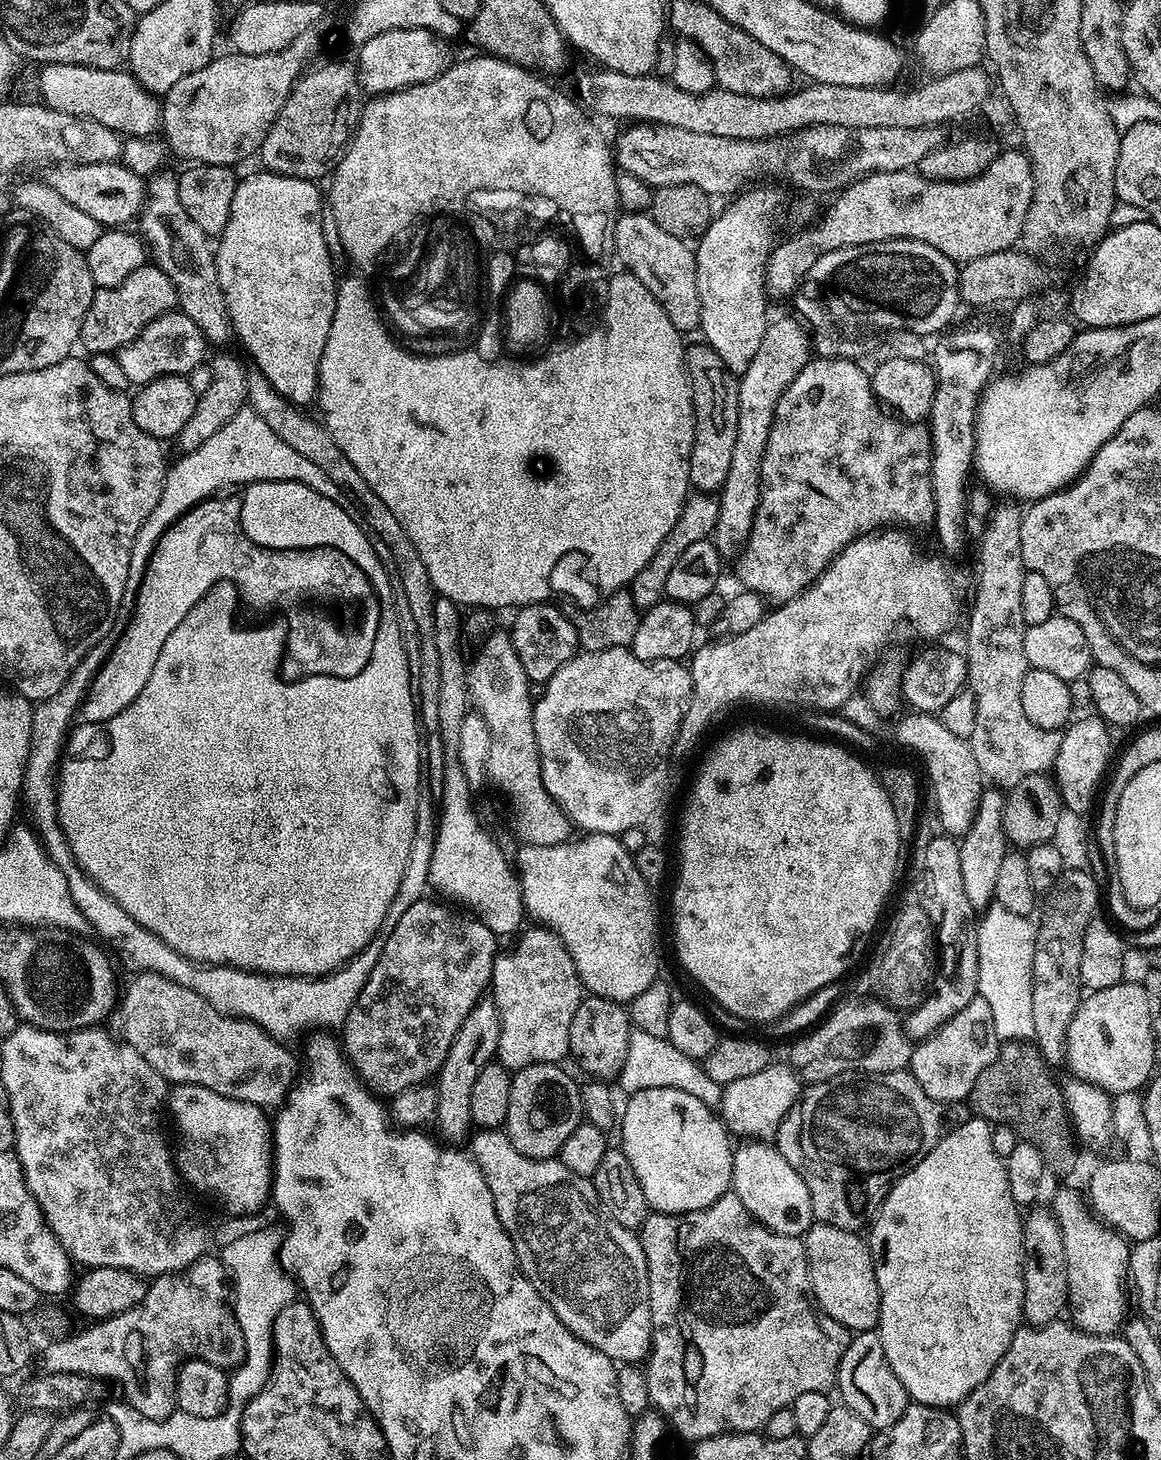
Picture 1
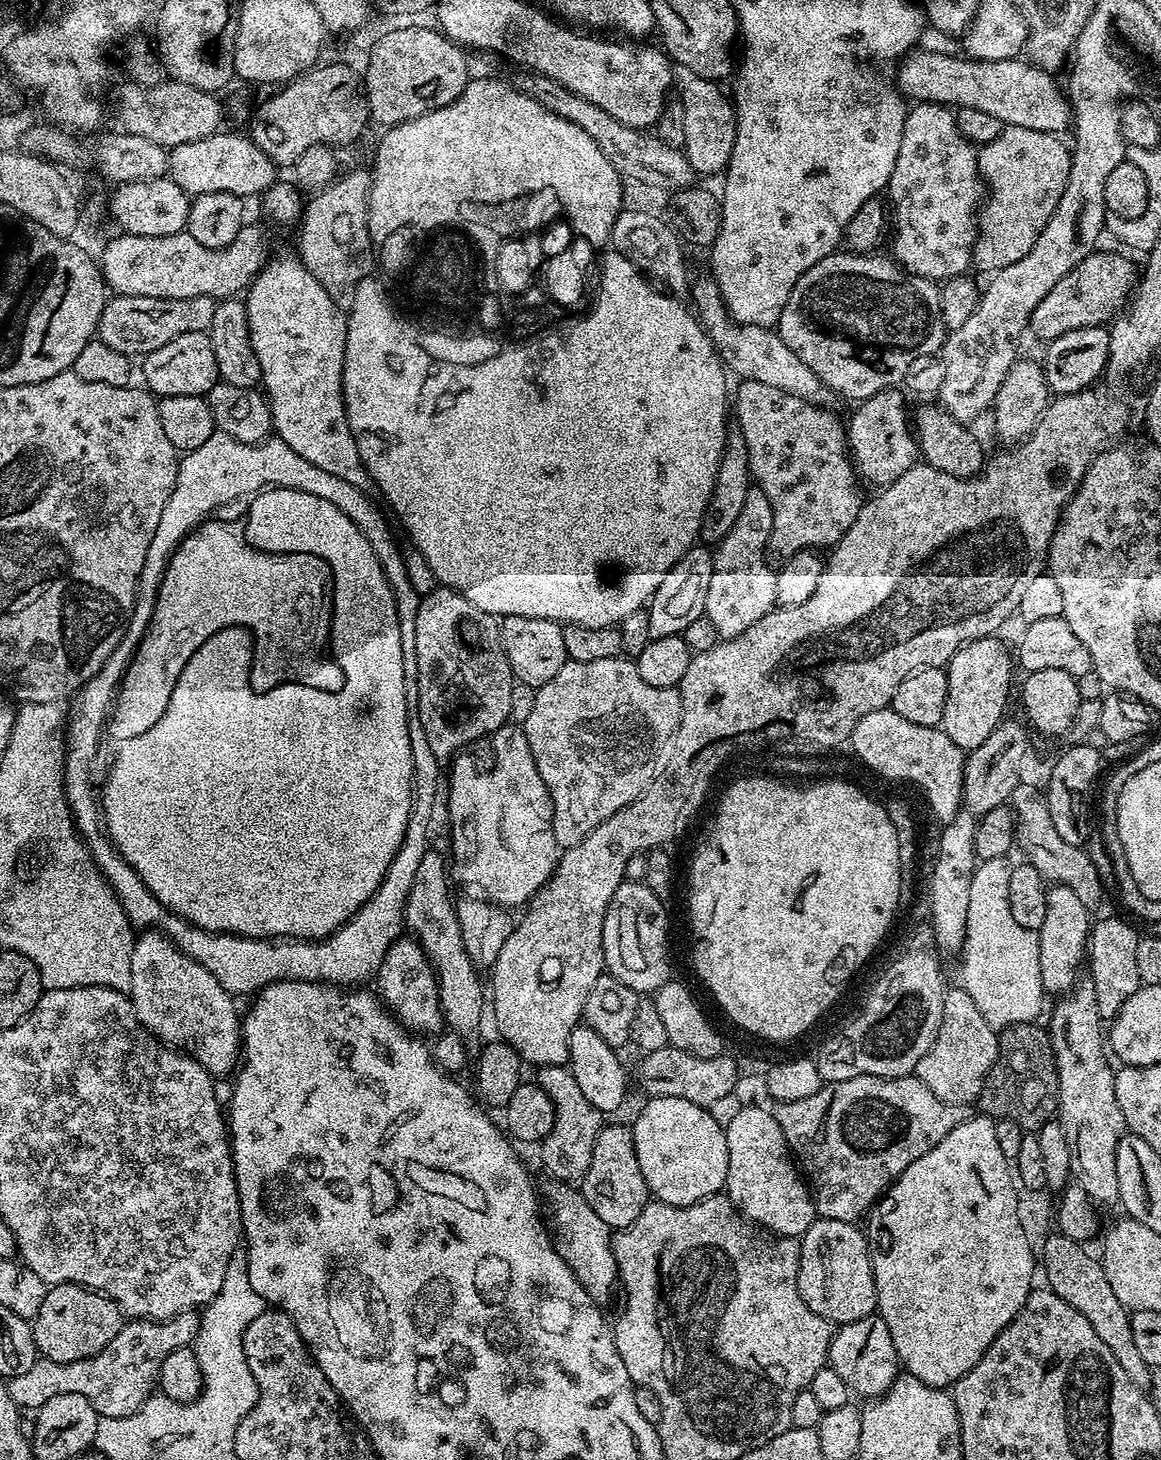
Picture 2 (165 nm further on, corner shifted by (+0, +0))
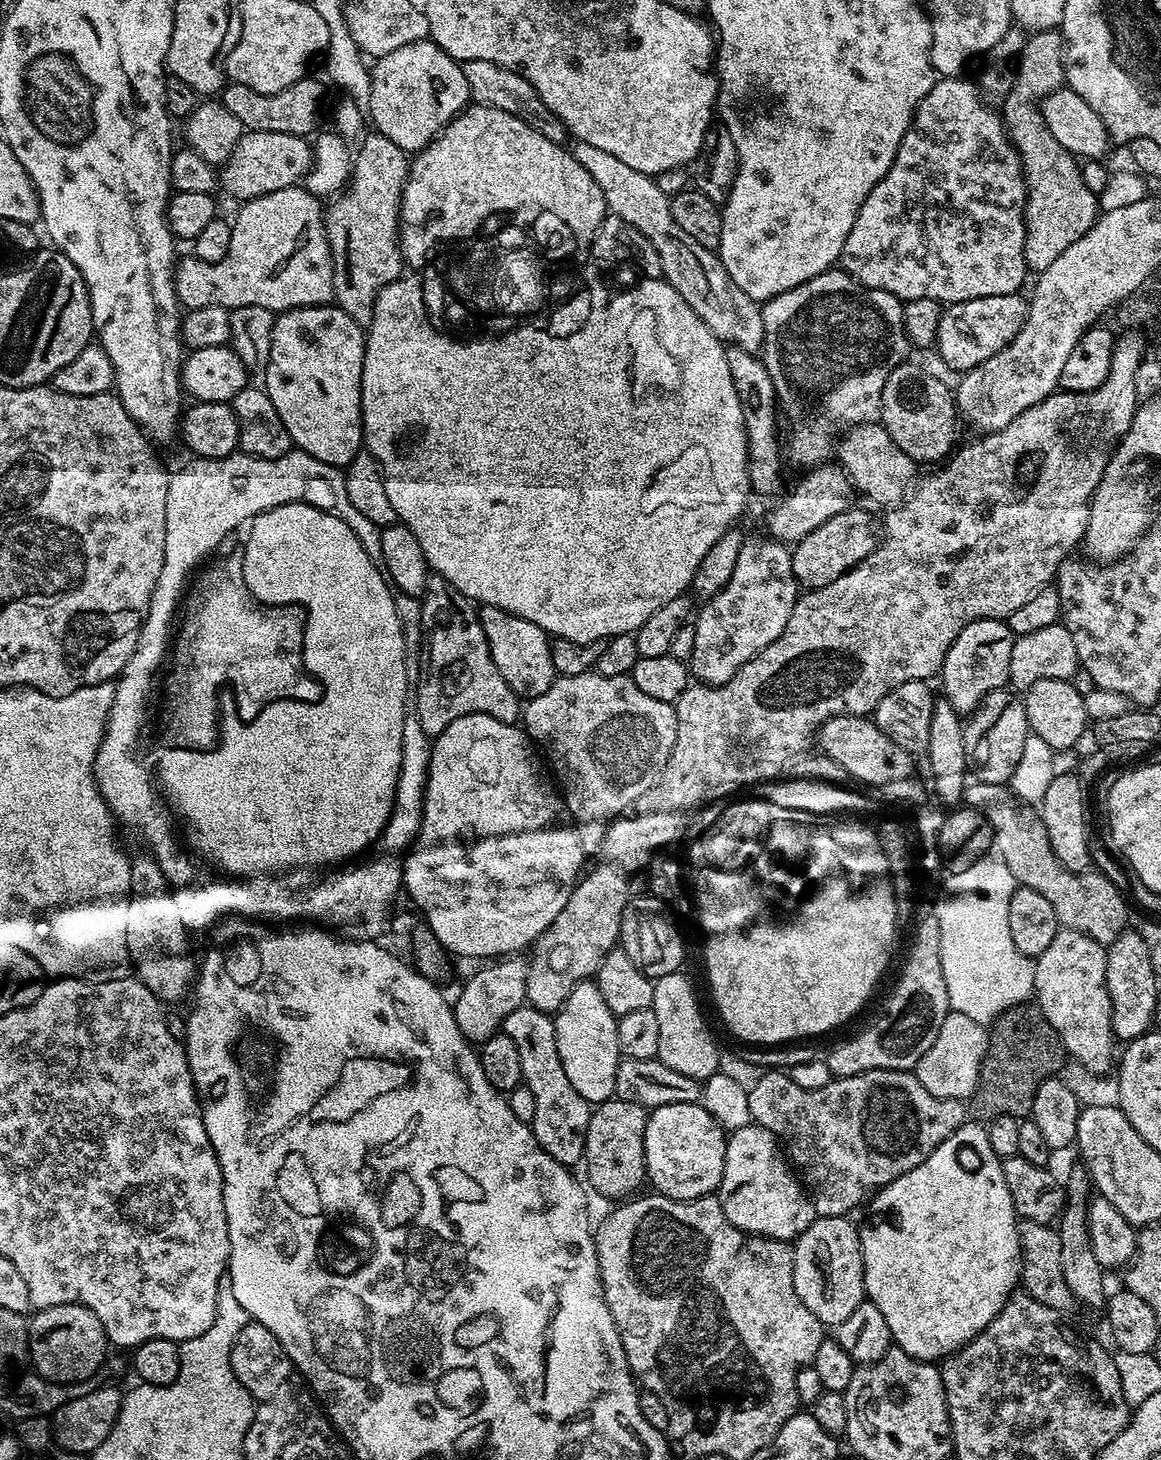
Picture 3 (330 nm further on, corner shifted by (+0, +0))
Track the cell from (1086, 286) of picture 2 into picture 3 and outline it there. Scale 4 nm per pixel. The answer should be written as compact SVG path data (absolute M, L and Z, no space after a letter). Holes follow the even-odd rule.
M1011 292L947 305L940 316L935 351L945 362L978 360L982 363L994 358L994 354L1003 350L1020 333L1028 318L1028 300L1022 297Z

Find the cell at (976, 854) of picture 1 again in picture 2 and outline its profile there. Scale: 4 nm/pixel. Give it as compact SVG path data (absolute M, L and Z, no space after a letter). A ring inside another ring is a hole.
M1005 718L994 730L994 734L990 734L990 738L986 738L986 742L982 742L982 746L978 746L972 752L967 753L964 762L964 798L962 804L971 816L977 818L985 816L990 814L990 810L1005 807L1009 803L1015 788L1022 781L1020 771L1024 768L1024 755L1027 752L1028 738L1024 734L1023 728L1018 721Z

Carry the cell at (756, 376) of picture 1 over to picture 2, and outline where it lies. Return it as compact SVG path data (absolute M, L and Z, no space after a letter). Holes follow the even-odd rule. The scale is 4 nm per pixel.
M759 486L749 487L746 502L743 503L730 534L726 534L726 538L722 538L712 552L714 574L710 574L710 590L706 594L704 615L714 624L717 637L732 640L750 630L750 626L754 626L758 618L777 607L776 572L764 557L764 552L769 551L771 533L770 502Z

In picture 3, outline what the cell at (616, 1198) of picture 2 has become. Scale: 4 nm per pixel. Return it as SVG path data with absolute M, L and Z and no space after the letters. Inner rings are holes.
M615 1098L593 1107L590 1126L586 1130L583 1158L583 1163L588 1164L587 1183L590 1188L592 1183L593 1193L596 1191L608 1200L616 1200L612 1202L620 1202L641 1191L640 1183L646 1180L644 1131L648 1114L649 1109L641 1104Z

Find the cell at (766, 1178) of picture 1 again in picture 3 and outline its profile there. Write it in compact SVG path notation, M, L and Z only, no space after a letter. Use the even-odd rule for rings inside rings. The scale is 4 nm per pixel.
M750 1123L741 1128L731 1129L718 1195L726 1218L736 1228L741 1228L743 1232L749 1234L770 1236L773 1240L795 1241L796 1237L802 1235L817 1218L816 1207L813 1206L805 1185L790 1167L776 1135L760 1124Z

